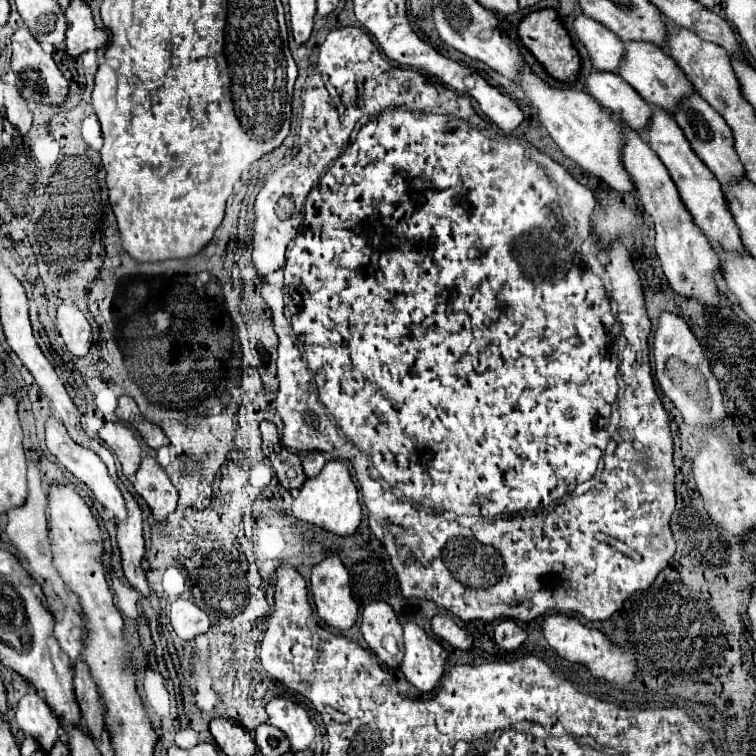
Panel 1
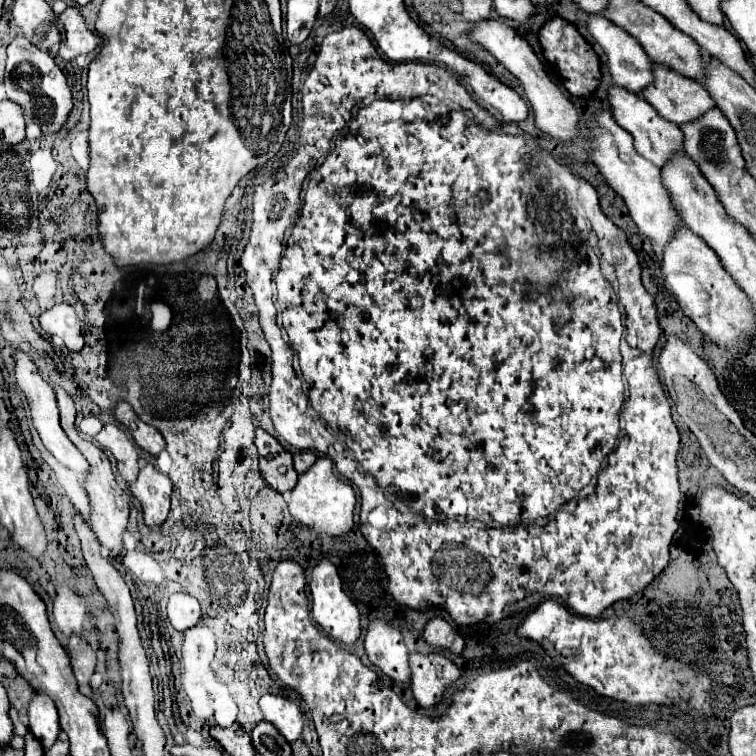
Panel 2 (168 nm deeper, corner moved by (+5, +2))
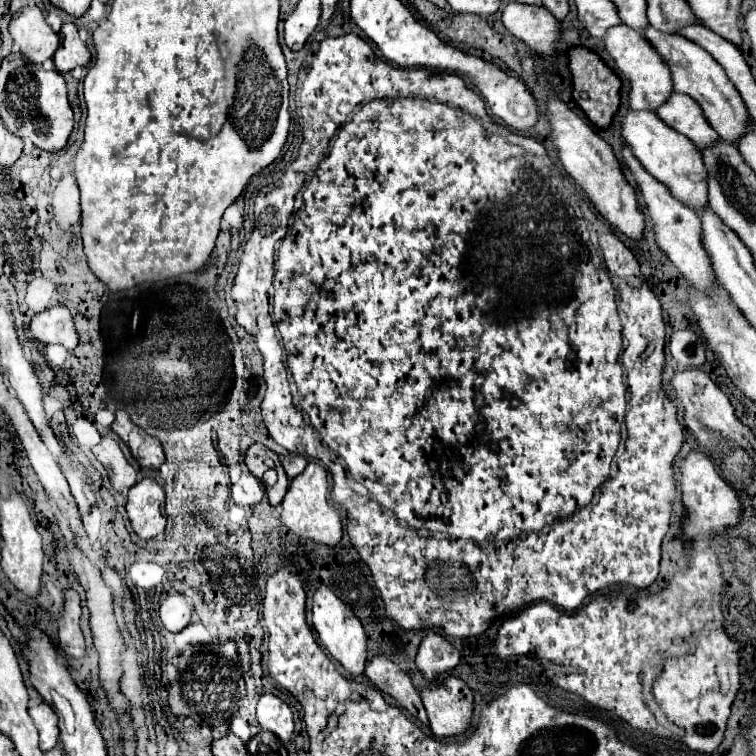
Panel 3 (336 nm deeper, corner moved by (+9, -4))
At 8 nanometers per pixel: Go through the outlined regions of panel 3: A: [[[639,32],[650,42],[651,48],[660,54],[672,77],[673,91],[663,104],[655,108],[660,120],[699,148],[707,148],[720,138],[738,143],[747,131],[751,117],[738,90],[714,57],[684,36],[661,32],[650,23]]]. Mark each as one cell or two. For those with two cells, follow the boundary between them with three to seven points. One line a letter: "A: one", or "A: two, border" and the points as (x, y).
A: two, border (673, 91), (689, 95), (699, 106), (709, 125), (720, 137)

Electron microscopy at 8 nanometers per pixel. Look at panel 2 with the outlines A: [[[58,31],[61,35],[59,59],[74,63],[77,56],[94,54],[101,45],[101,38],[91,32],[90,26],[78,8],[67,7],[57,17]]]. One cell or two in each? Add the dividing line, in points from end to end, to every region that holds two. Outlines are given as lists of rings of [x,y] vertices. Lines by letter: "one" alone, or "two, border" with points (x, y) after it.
A: one

